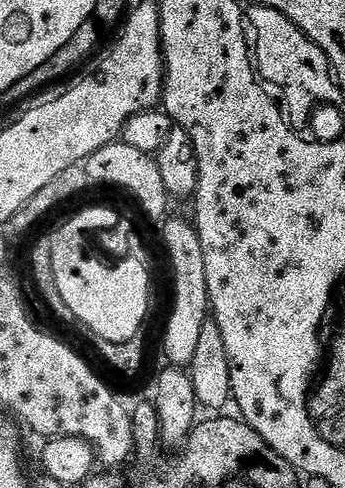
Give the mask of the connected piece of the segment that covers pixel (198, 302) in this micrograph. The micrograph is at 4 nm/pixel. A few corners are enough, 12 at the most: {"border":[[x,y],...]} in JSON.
{"border":[[168,217],[175,299],[163,354],[190,367],[209,321],[205,256],[194,225]]}

